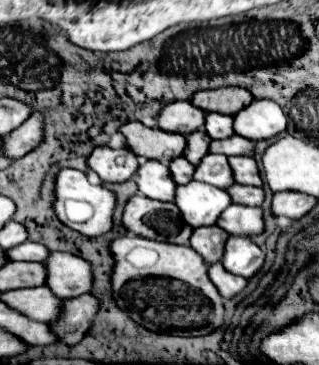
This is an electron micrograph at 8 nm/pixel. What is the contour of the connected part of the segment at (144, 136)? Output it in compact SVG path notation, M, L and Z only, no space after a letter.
M127 122L119 128L125 136L125 146L141 158L157 160L157 162L171 162L173 158L181 156L185 150L185 136L169 134L159 128L147 128L141 122Z

